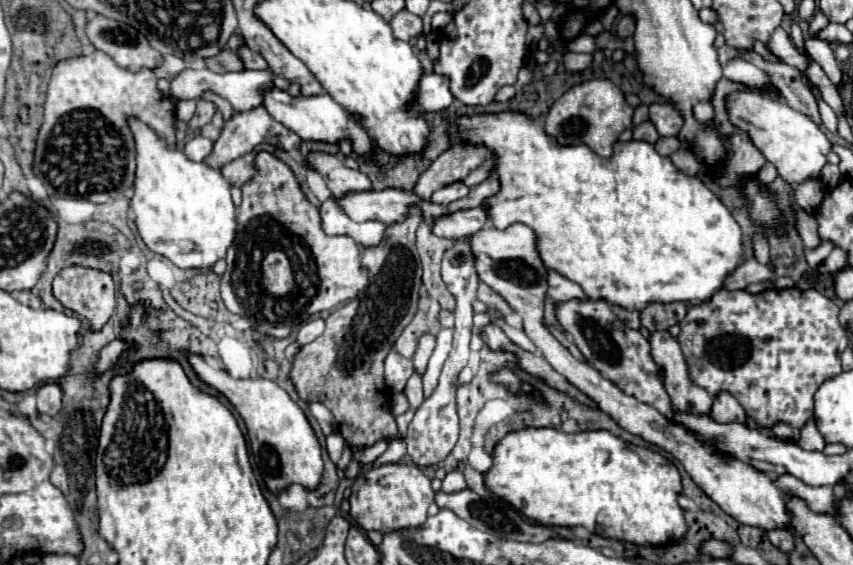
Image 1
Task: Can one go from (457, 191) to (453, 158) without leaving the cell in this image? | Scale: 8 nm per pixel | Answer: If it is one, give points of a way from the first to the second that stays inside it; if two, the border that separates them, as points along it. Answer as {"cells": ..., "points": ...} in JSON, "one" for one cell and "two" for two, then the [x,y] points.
{"cells":"two","points":[[431,202],[432,195],[437,190],[446,188],[448,185],[460,182],[466,184],[470,189]]}

